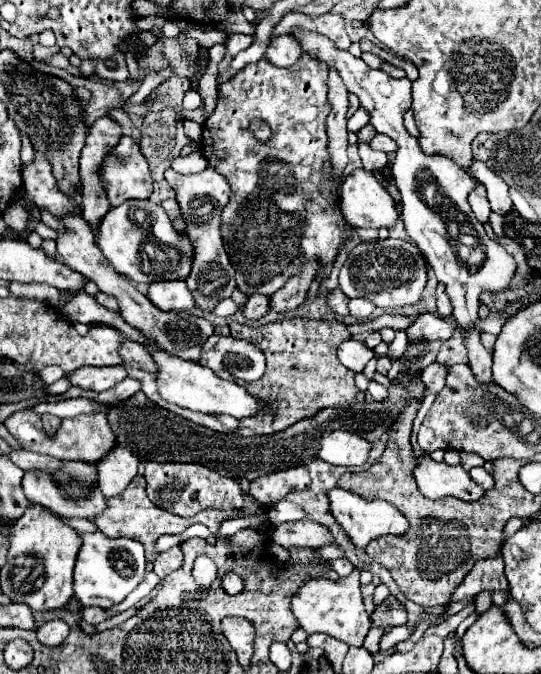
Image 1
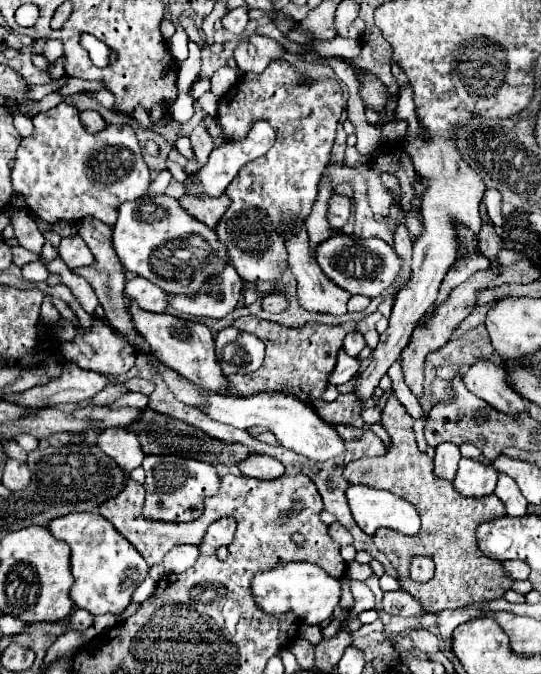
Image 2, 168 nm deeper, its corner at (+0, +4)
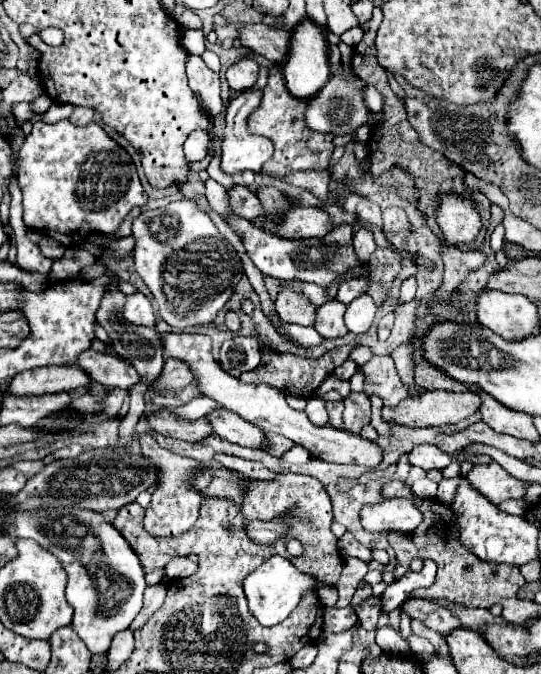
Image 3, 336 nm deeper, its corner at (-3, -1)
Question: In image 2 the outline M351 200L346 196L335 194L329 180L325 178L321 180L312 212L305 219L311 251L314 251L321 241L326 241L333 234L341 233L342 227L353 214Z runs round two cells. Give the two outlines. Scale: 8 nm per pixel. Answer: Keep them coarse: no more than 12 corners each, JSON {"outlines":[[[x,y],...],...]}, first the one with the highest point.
{"outlines":[[[322,179],[310,216],[305,219],[311,251],[341,230],[326,219],[334,192]],[[329,197],[326,219],[330,230],[341,230],[353,214],[351,198]]]}

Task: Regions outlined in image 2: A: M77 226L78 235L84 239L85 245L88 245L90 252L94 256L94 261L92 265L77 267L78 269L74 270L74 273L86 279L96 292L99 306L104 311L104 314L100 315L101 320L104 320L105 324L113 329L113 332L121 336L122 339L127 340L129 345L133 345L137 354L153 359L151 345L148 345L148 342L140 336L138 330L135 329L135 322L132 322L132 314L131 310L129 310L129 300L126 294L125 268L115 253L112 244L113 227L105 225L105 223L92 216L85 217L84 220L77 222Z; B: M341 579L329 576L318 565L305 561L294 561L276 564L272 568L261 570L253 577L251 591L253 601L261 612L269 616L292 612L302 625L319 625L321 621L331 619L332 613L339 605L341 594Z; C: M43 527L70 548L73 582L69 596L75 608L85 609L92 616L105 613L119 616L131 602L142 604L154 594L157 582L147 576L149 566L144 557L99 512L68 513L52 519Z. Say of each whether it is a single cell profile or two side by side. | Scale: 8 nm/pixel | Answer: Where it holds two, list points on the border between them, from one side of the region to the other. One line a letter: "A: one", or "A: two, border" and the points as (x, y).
A: one
B: one
C: two, border (147, 576), (133, 591), (132, 601)

